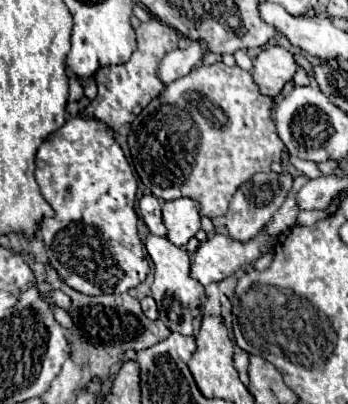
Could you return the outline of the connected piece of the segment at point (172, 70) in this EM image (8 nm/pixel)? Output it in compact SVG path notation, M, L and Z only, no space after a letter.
M193 40L185 50L169 52L161 62L161 70L159 70L161 80L165 84L169 84L173 80L179 80L179 78L187 76L203 60L203 56L207 52L209 52L209 48L201 40Z

